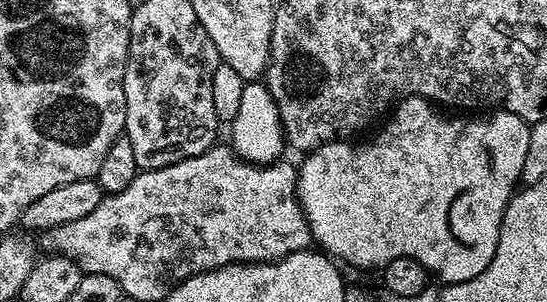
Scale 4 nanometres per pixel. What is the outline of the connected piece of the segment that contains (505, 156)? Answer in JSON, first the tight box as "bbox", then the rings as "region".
{"bbox":[297,97,531,285],"region":[[[406,97],[397,102],[391,113],[393,118],[378,131],[374,141],[369,141],[366,145],[352,145],[354,142],[349,139],[328,141],[306,156],[309,158],[297,169],[297,198],[305,213],[309,230],[313,232],[314,242],[328,256],[341,263],[346,261],[357,269],[374,271],[384,269],[387,263],[391,263],[391,259],[414,257],[423,263],[429,274],[436,280],[438,277],[445,285],[458,285],[467,279],[475,279],[475,275],[482,271],[487,271],[487,263],[491,263],[491,258],[495,256],[495,247],[499,247],[499,227],[503,223],[503,211],[507,211],[507,203],[513,198],[521,180],[523,163],[527,160],[531,125],[519,115],[504,111],[493,111],[488,115],[453,115],[457,117],[444,117],[440,112],[444,113],[435,107],[434,102],[424,97]]]}

